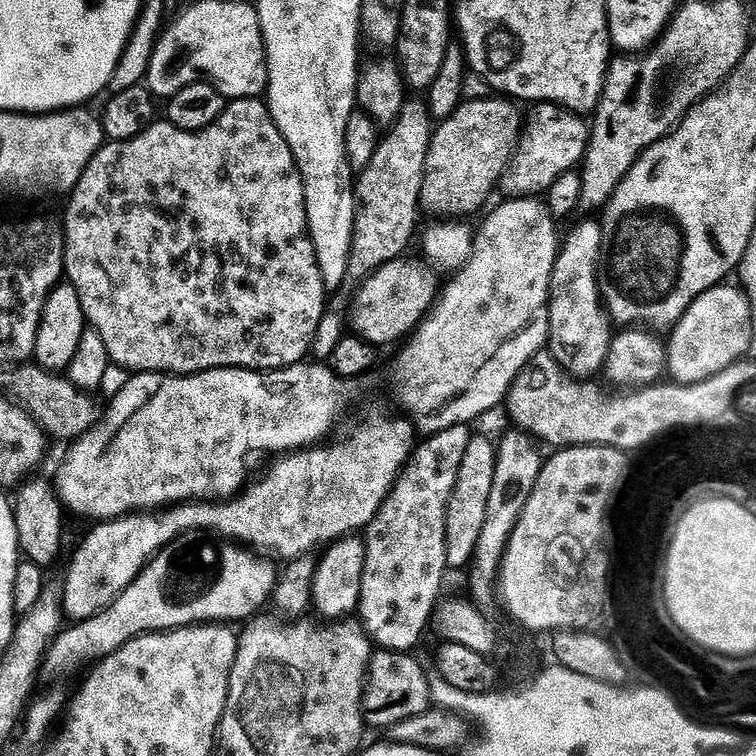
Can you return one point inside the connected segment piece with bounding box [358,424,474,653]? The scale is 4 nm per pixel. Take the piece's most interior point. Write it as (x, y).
(405, 559)

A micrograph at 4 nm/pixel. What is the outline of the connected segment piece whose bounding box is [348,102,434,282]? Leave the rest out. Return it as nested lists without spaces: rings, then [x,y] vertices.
[[[405,103],[398,122],[387,133],[387,136],[381,139],[370,166],[366,166],[366,170],[359,173],[354,184],[356,189],[356,221],[354,222],[353,248],[350,250],[348,270],[348,275],[352,280],[363,281],[382,266],[386,266],[391,260],[401,259],[407,253],[404,251],[407,250],[408,243],[411,242],[412,235],[416,232],[416,215],[422,212],[420,195],[424,181],[426,154],[430,150],[433,131],[434,124],[430,119],[427,103]]]

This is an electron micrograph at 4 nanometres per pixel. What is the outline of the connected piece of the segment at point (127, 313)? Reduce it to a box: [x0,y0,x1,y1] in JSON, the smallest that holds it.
[62,99,326,376]

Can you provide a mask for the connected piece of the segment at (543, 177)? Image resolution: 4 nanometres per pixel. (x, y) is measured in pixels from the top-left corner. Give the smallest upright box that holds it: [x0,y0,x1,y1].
[510,102,590,198]

